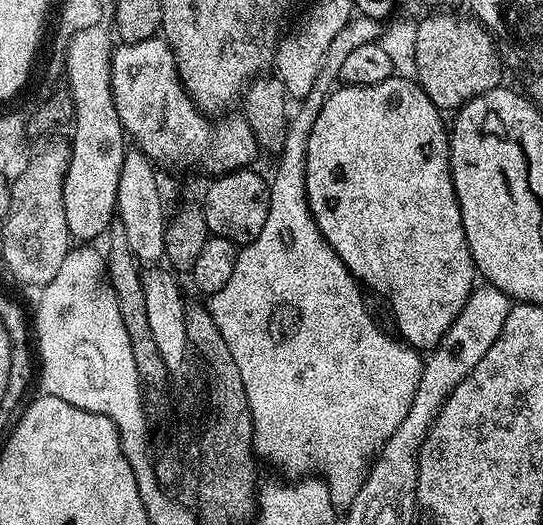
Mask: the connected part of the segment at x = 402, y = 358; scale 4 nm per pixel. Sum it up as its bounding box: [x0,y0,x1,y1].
[208,17,423,508]

